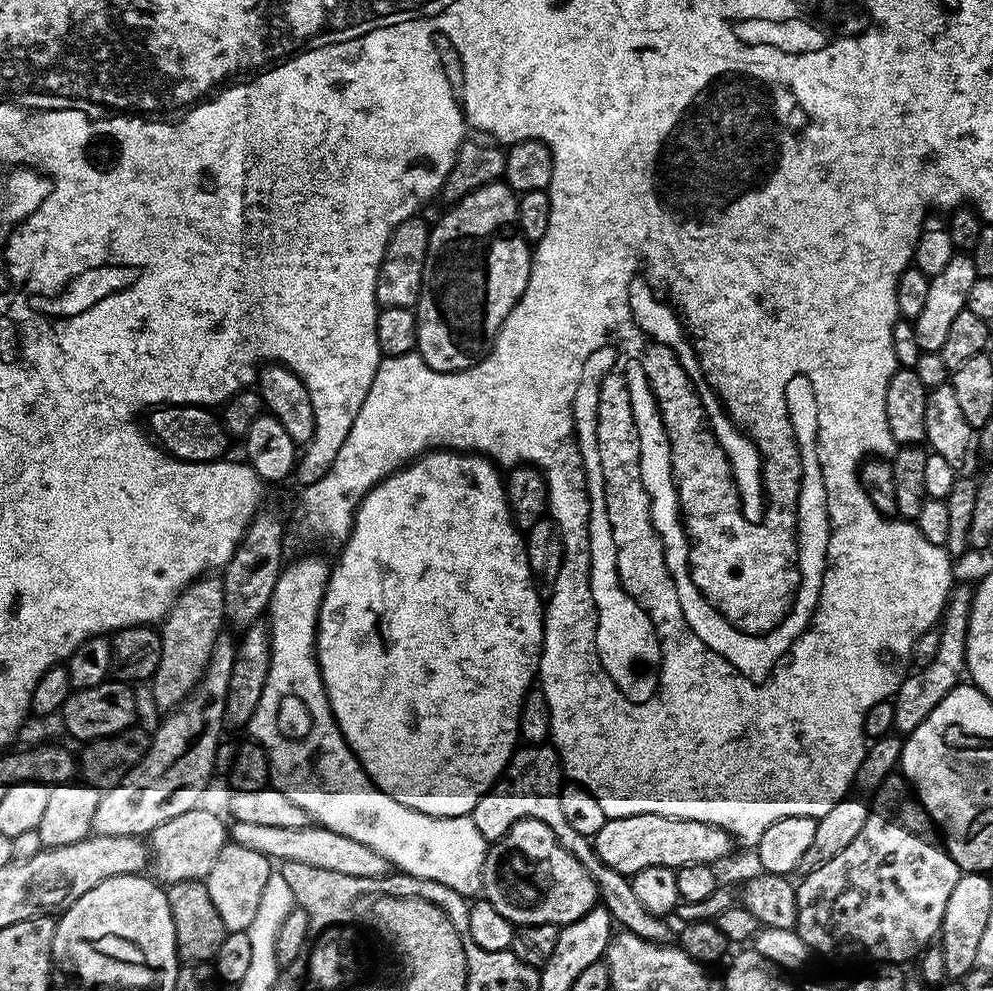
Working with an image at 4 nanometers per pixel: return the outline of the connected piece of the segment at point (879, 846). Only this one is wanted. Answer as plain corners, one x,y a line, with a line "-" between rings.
903,775
887,776
875,793
876,804
874,800
866,818
866,826
862,826
854,842
850,842
842,854
818,866
818,870
807,873
801,884
799,882
799,912
794,928
816,956
900,964
912,955
915,957
939,937
942,914
946,914
946,902
962,873
954,858
950,858
948,849
944,847
923,806
913,799
905,784

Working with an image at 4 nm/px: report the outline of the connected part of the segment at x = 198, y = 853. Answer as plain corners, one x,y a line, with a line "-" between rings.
204,807
186,810
186,814
178,814
178,818
170,818
170,822
162,822
162,826
148,833
146,843
150,868
156,871
154,876
157,881
165,885
187,880
207,881
218,854
222,854
225,844
229,843
230,832
226,824

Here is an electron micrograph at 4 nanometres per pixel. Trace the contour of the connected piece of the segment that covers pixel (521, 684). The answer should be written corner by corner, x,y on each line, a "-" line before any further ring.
433,450
425,452
423,456
417,456
411,464
405,464
392,476
387,476
381,484
376,484
366,494
366,498
360,503
356,511
356,518
352,522
352,532
348,540
339,549
340,561
331,565
331,576
325,586
325,596
322,598
320,616
317,618
315,659
320,666
320,676
324,680
324,693
328,695
328,704
336,719
336,725
340,728
344,741
348,743
348,749
356,755
356,761
368,775
376,787
390,798
402,802
402,806
418,810
422,814
431,816
467,816
474,810
474,806
487,794
493,784
504,774
508,767
512,753
518,744
518,733
520,731
520,701
522,694
527,692
529,684
537,679
540,671
540,654
544,650
544,610
542,597
532,581
532,571
528,561
528,551
524,545
525,537
521,529
517,528
512,520
512,512
508,509
508,499
504,493
504,482
502,472
493,461
486,456
470,452
454,452
451,450

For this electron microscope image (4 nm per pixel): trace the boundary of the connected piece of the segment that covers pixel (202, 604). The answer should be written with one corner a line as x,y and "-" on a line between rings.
205,574
186,585
158,628
162,662
158,662
158,670
150,681
152,696
158,707
163,710
177,708
194,691
204,677
210,654
214,654
214,642
218,642
225,626
223,579
216,574

